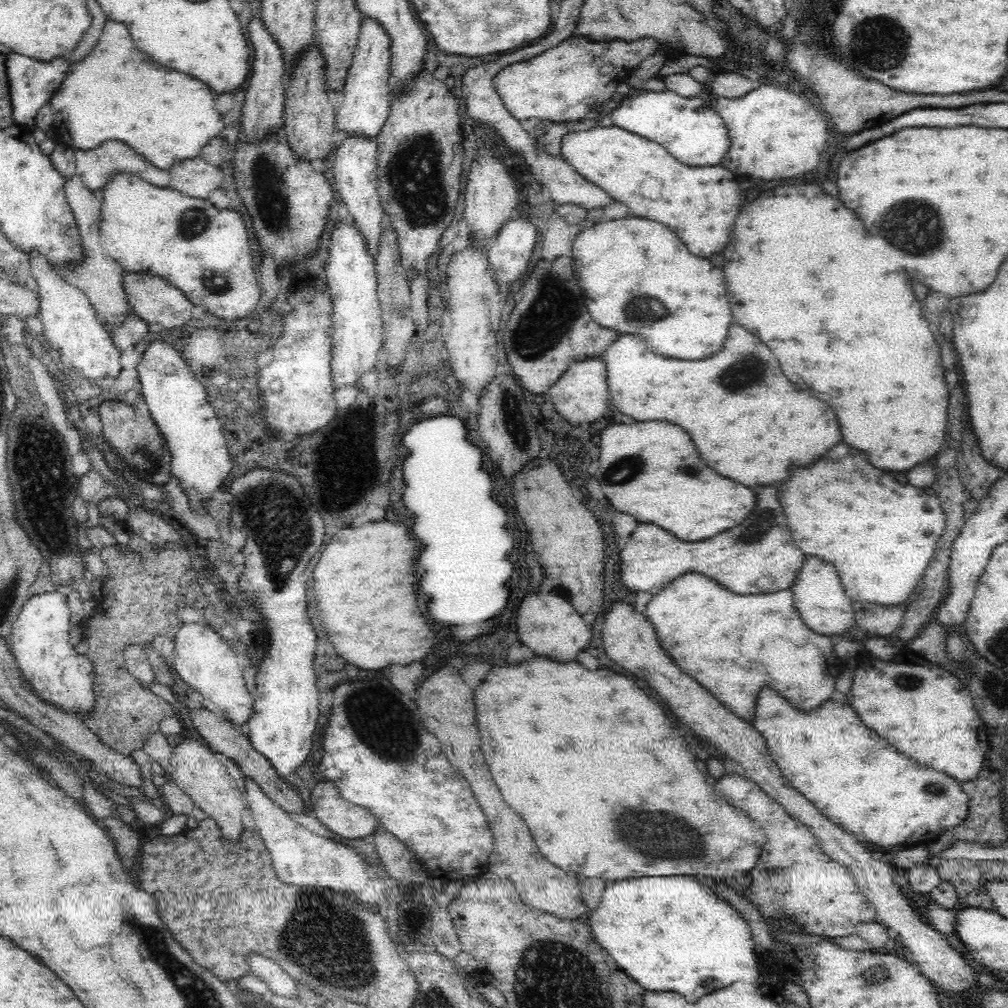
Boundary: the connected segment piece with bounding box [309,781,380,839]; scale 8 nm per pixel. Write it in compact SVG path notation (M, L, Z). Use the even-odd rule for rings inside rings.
M321 781L310 791L310 810L330 831L342 838L372 835L380 823L366 808L348 802L330 781Z

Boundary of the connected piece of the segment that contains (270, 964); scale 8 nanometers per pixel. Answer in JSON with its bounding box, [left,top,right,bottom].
[247,954,299,998]

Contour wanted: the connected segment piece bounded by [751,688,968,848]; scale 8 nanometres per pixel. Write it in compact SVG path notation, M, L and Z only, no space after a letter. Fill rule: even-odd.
M762 688L758 694L752 726L764 737L766 747L770 750L774 762L782 774L797 788L826 818L834 820L842 830L864 834L866 840L878 846L913 846L950 830L968 816L968 795L960 788L959 782L943 772L916 764L904 754L896 752L884 738L874 730L866 728L850 704L824 702L822 706L800 712L790 706L778 692L772 688Z

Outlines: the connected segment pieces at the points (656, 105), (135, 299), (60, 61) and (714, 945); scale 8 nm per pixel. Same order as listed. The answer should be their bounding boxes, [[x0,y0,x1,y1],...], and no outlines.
[[608,91,730,166],[123,273,194,329],[4,52,69,132],[584,876,763,1000]]

